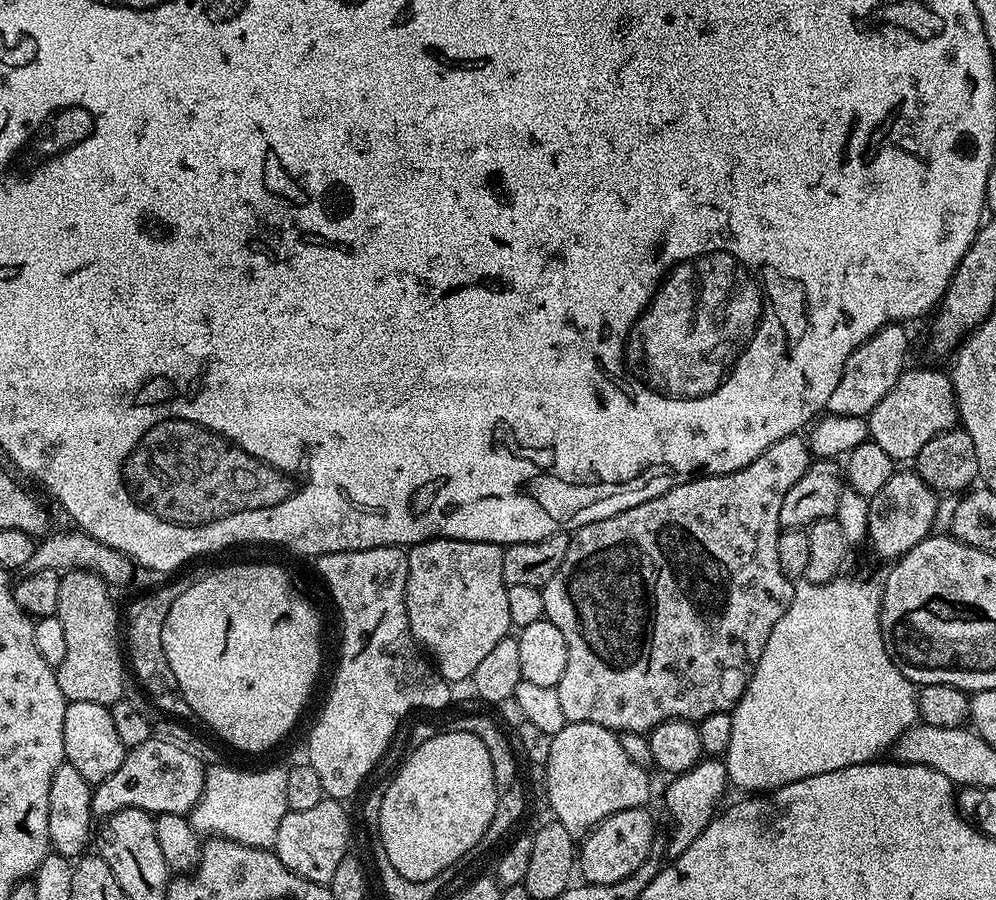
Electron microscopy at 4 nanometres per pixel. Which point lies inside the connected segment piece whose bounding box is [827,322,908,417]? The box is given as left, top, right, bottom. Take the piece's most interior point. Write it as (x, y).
(872, 368)

